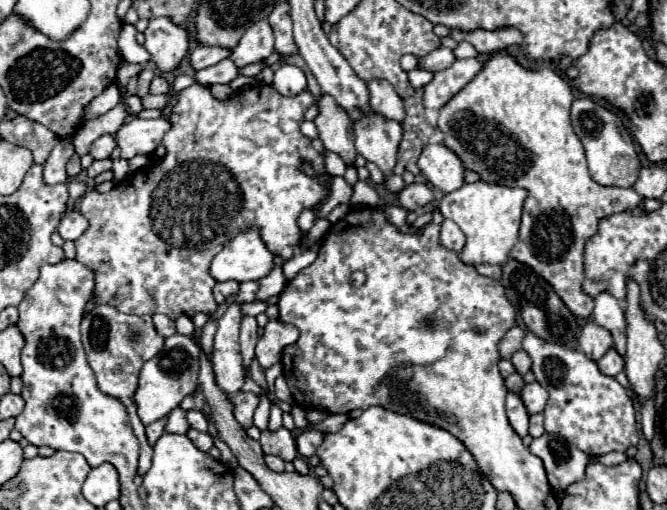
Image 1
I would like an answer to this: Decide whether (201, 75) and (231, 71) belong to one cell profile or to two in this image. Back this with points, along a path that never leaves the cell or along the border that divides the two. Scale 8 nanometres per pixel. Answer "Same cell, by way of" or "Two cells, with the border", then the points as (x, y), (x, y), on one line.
Same cell, by way of (214, 79)

